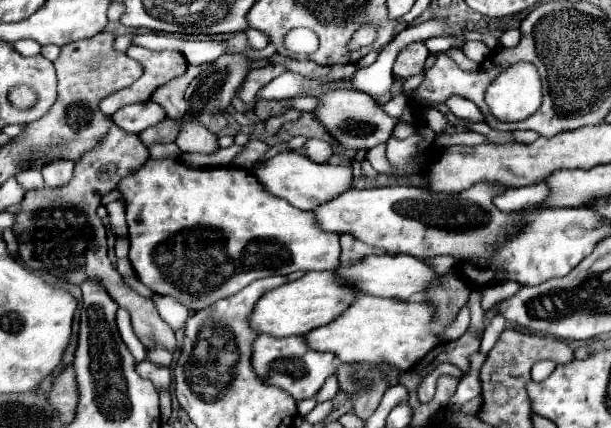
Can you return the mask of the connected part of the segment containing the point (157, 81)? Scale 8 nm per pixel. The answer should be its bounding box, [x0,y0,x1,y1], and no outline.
[99,45,187,117]

